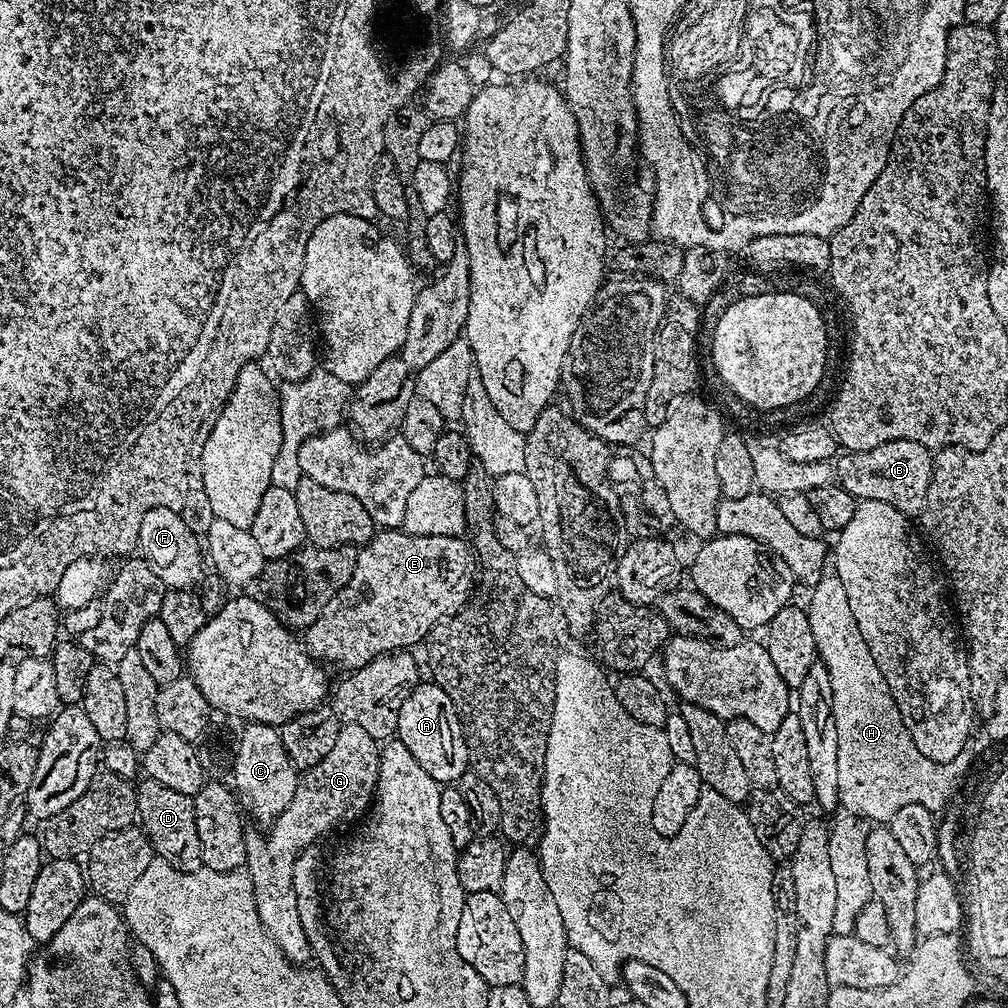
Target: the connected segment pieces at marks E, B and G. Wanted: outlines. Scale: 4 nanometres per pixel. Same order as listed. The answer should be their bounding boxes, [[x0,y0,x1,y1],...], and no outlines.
[[303,530,474,670],[834,440,933,518],[244,724,381,962]]

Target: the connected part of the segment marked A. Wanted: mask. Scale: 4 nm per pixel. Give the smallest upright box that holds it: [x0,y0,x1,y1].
[396,682,469,786]

